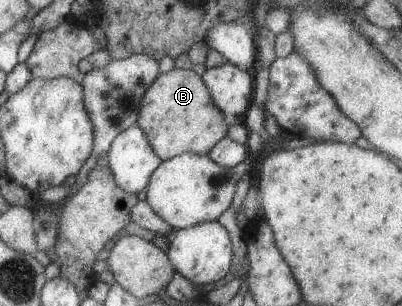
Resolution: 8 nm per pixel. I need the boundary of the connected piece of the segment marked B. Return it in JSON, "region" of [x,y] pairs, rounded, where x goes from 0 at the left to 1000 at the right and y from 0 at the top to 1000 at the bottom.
{"region":[[[435,222],[391,248],[356,310],[343,373],[343,408],[403,526],[455,500],[515,507],[562,444],[570,399],[530,333],[502,245]]]}

